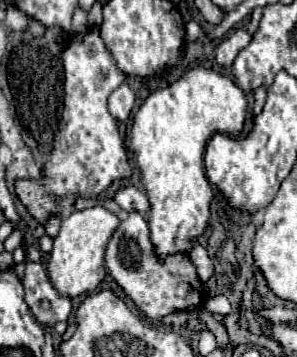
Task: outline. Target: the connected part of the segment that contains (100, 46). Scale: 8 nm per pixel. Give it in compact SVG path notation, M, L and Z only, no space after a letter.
M87 31L83 43L69 43L61 57L65 69L65 103L55 133L55 147L51 159L45 163L45 181L17 181L17 195L37 221L45 221L51 213L61 213L77 197L103 193L115 179L131 177L117 121L107 111L107 97L125 81L125 75L117 69L97 31Z

